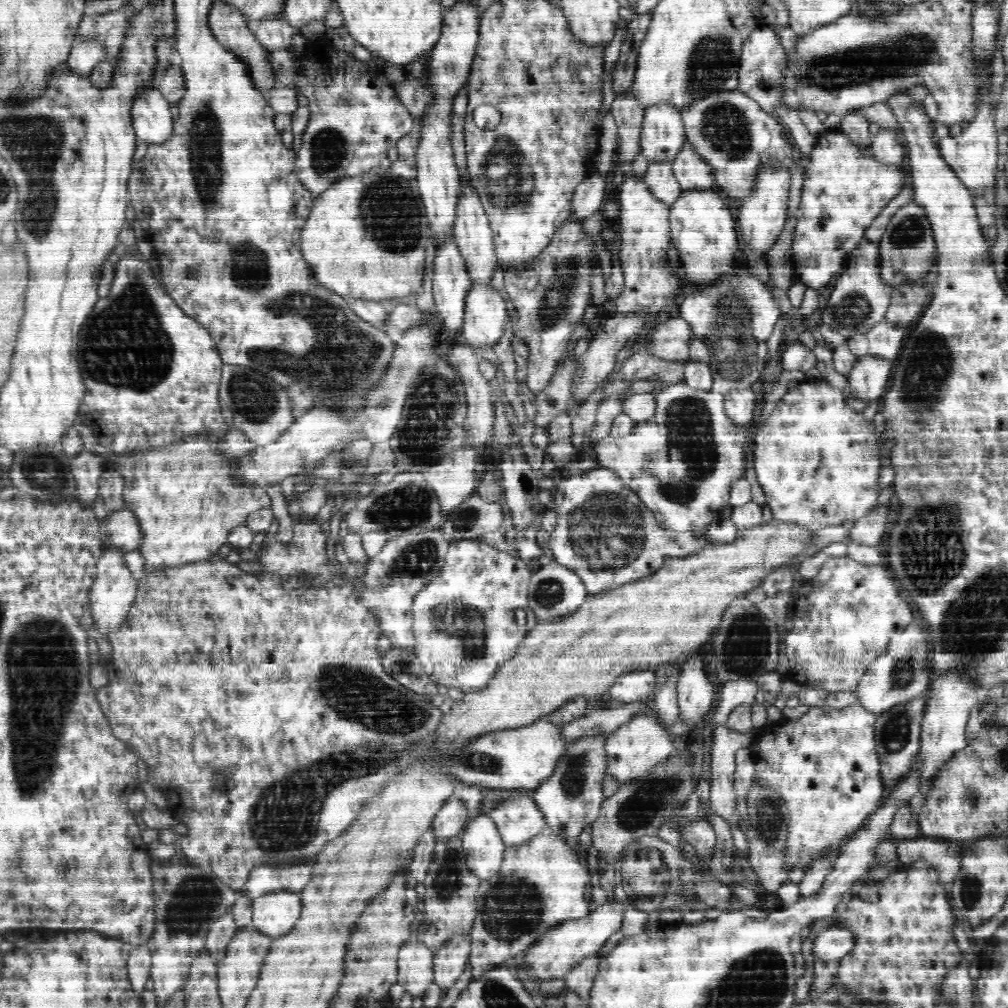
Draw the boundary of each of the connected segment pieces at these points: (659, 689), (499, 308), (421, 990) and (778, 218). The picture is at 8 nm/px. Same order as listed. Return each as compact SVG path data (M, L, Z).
M663 663L652 668L656 675L654 703L657 707L659 722L670 726L678 720L679 702L677 683L679 678L678 663Z
M472 283L467 297L460 338L470 343L478 352L483 348L493 349L494 344L504 334L510 304L489 284L481 286Z
M406 942L398 956L398 984L413 997L422 996L434 980L434 958L422 942Z
M766 170L761 175L761 182L757 192L750 196L739 210L736 211L739 231L742 232L743 241L749 248L756 252L766 252L776 244L781 232L784 230L784 223L787 218L789 207L788 197L791 184L791 174L786 170L778 172L768 172Z

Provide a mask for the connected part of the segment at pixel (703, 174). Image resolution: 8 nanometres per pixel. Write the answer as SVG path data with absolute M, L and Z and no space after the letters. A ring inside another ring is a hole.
M690 143L682 145L671 164L675 179L684 192L709 190L714 187L715 178L712 177L711 168L695 154Z

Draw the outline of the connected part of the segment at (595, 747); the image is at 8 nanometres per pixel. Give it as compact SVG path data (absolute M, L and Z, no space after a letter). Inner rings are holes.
M608 733L581 736L568 744L566 754L557 764L556 770L540 788L536 788L534 802L542 813L545 824L550 824L557 836L576 838L586 826L594 824L601 811L606 796L602 793L602 783L606 770L606 738Z

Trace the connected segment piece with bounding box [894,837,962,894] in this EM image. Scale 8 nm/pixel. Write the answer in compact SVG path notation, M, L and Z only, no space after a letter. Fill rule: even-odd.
M930 837L916 838L916 840L895 839L898 860L904 866L910 866L918 860L929 861L933 867L938 869L940 878L946 878L948 894L952 892L954 884L954 872L959 870L960 848L952 848L950 844L942 844Z

